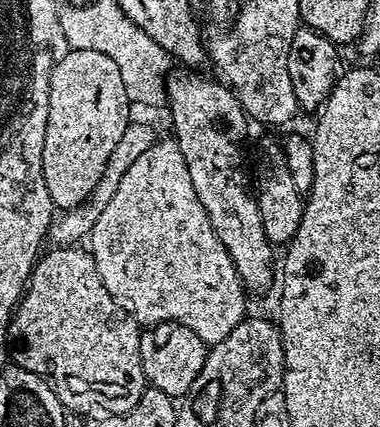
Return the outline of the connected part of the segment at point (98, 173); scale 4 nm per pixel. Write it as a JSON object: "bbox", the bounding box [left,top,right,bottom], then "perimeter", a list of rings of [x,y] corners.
{"bbox":[42,49,128,210],"perimeter":[[[70,49],[50,70],[48,119],[42,147],[42,179],[59,210],[76,208],[104,175],[108,157],[128,122],[128,100],[120,71],[99,51]]]}

